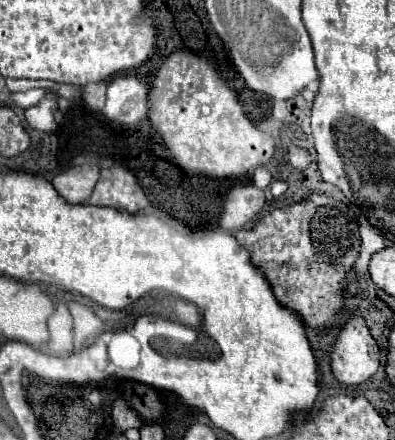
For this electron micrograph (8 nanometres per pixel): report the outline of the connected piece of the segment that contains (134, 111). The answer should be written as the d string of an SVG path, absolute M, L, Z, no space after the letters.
M115 77L107 85L103 115L119 125L137 125L147 117L149 87L137 77Z

